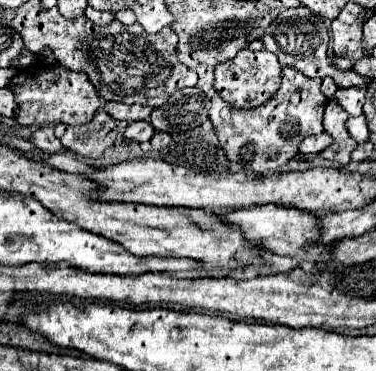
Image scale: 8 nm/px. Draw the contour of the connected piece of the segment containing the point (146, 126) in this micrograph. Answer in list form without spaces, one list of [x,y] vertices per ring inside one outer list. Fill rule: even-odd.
[[[141,120],[141,122],[129,122],[129,126],[125,130],[125,138],[127,140],[135,140],[139,144],[141,142],[149,142],[153,134],[155,134],[155,128],[149,122],[145,122],[145,120]]]

